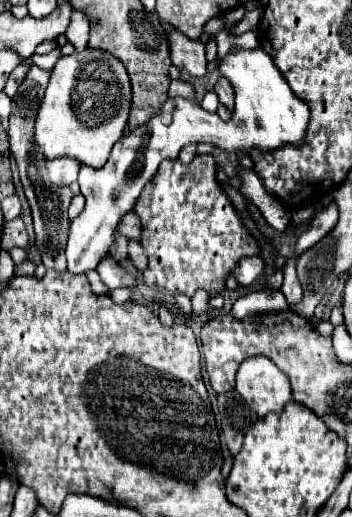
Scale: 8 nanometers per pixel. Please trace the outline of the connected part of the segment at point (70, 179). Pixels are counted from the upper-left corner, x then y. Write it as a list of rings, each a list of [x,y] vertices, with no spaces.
[[[59,157],[59,159],[47,161],[47,165],[45,165],[47,175],[49,175],[53,185],[71,185],[71,183],[75,183],[79,167],[81,165],[73,159],[69,159],[69,157]]]

